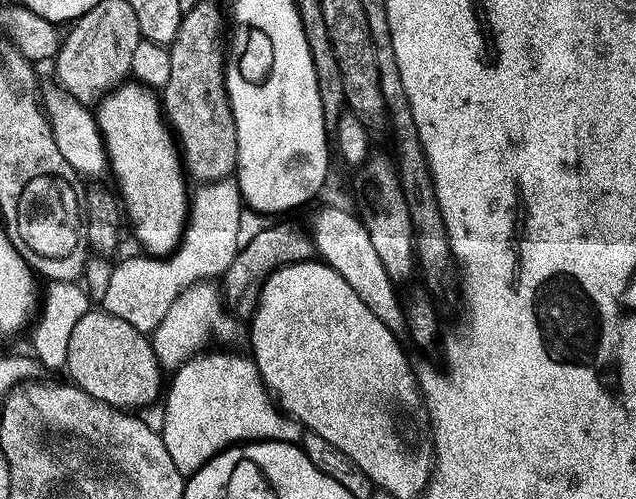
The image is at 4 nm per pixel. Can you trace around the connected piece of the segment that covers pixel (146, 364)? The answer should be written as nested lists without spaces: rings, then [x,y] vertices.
[[[91,309],[79,317],[71,332],[64,370],[69,371],[73,386],[83,389],[92,399],[112,407],[137,409],[133,407],[145,407],[156,401],[157,394],[158,399],[162,394],[161,363],[157,355],[158,348],[153,346],[148,334],[105,310]]]

